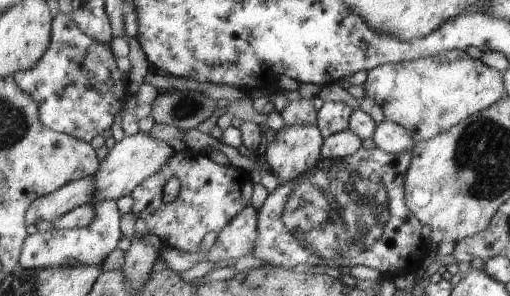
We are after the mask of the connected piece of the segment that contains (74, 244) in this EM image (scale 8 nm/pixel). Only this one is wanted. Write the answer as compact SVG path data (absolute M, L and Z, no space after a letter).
M105 200L95 204L95 221L86 228L53 228L42 233L31 234L24 243L20 266L24 269L49 269L50 267L68 267L76 265L102 265L104 260L120 246L125 234L121 223L123 214L118 210L116 201Z

